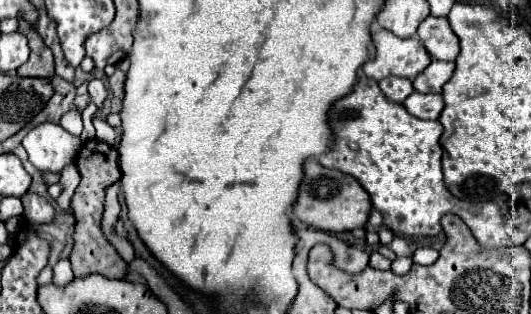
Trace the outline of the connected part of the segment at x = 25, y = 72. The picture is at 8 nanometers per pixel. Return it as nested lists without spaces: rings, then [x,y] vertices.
[[[19,19],[19,21],[21,21],[19,31],[29,37],[31,57],[29,57],[29,63],[25,63],[17,69],[17,75],[21,75],[21,77],[53,77],[55,61],[53,61],[51,49],[43,43],[43,39],[39,35],[35,35],[35,31],[31,29],[31,25],[27,21],[23,21],[23,19]]]

